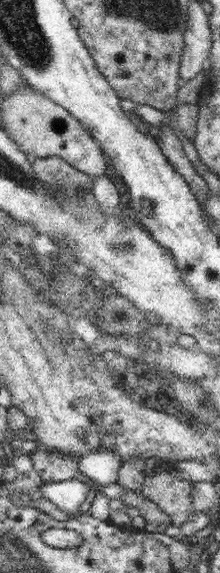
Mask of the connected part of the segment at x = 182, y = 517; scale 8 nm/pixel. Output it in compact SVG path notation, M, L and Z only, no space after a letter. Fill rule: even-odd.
M166 470L160 476L146 476L142 484L142 494L156 502L172 520L172 526L184 526L194 512L194 484L186 480L176 480Z

